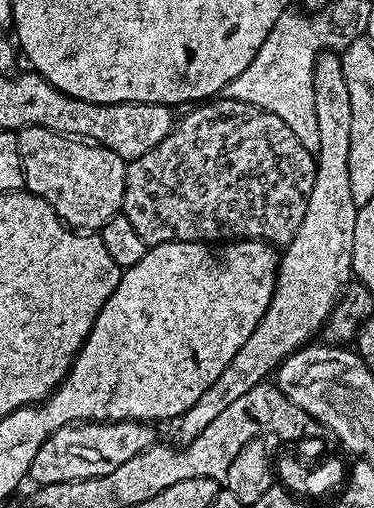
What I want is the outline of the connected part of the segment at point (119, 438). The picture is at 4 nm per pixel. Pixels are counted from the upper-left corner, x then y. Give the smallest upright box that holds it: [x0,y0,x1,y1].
[29,421,155,486]

